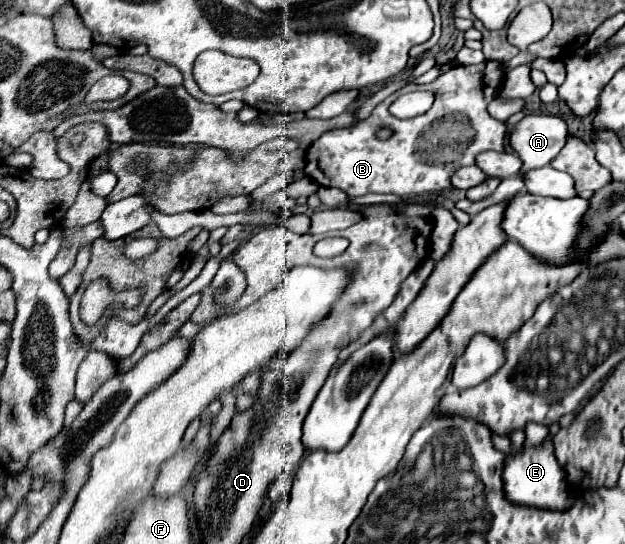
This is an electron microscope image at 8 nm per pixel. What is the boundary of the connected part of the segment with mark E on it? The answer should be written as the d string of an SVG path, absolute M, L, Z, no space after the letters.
M528 422L524 428L525 436L525 450L515 452L513 456L507 456L505 460L505 470L503 470L503 482L505 482L505 492L507 498L515 504L527 504L527 506L537 506L537 508L547 508L547 510L567 510L573 506L575 498L567 492L567 482L565 482L565 470L559 466L555 454L551 450L547 450L547 426L543 424Z

